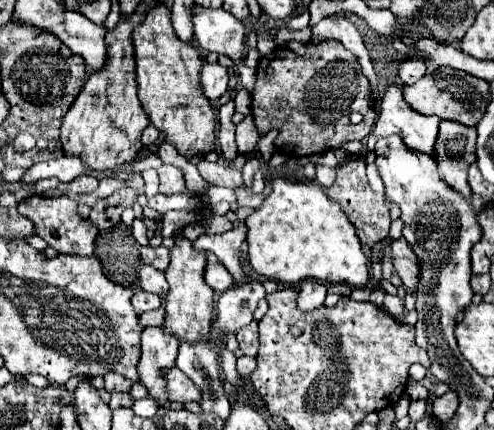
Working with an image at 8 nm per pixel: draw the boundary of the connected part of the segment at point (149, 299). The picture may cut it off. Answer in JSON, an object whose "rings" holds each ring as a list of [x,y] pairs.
{"rings":[[[139,290],[131,298],[131,304],[133,304],[137,314],[143,314],[143,312],[149,312],[149,310],[157,310],[161,306],[161,298],[157,294],[149,294],[145,290]]]}

